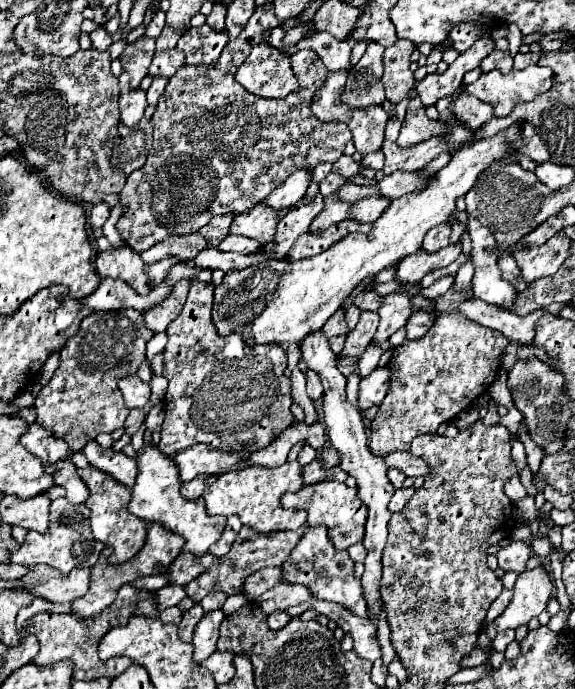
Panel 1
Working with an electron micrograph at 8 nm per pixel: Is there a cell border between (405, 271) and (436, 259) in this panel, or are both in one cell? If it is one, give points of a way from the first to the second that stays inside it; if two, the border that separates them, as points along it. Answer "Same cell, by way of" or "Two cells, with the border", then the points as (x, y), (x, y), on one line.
Same cell, by way of (420, 264)

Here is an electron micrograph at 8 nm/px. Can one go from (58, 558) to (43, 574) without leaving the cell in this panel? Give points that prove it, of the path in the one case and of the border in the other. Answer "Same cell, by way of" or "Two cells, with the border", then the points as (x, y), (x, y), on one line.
Two cells, with the border (29, 568), (33, 568), (33, 566), (38, 564), (46, 564), (63, 574), (68, 574), (77, 566), (91, 568)

